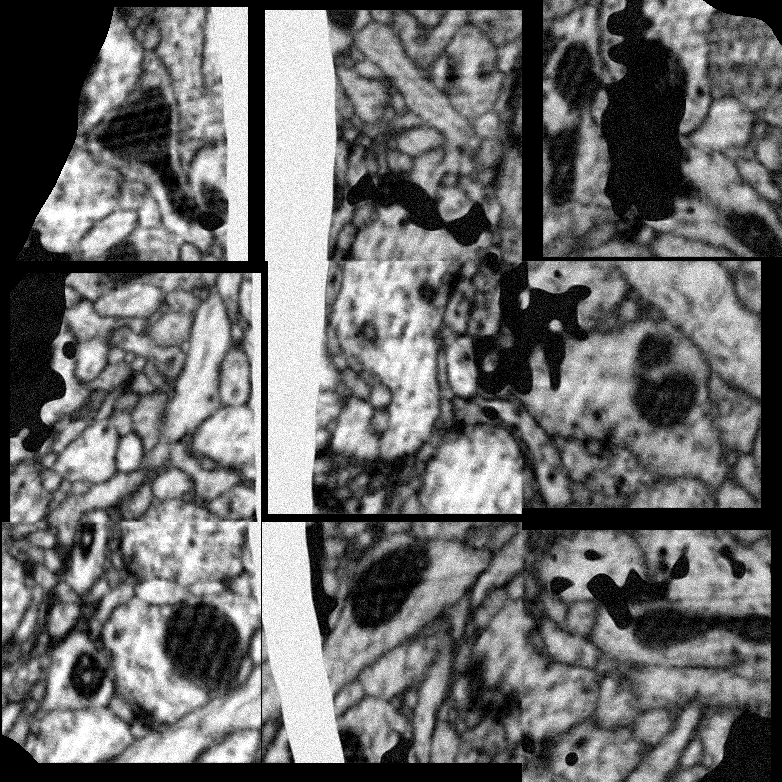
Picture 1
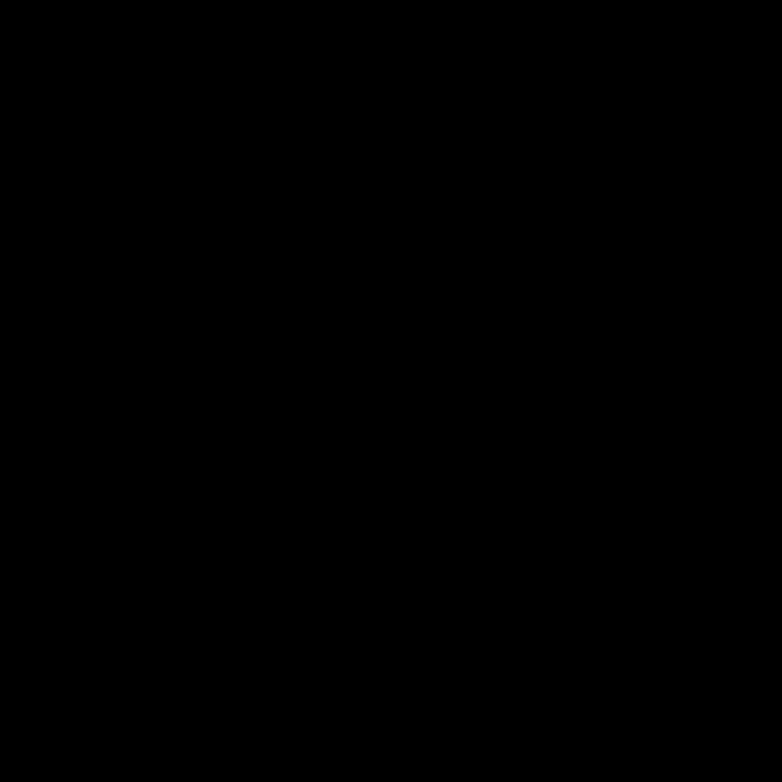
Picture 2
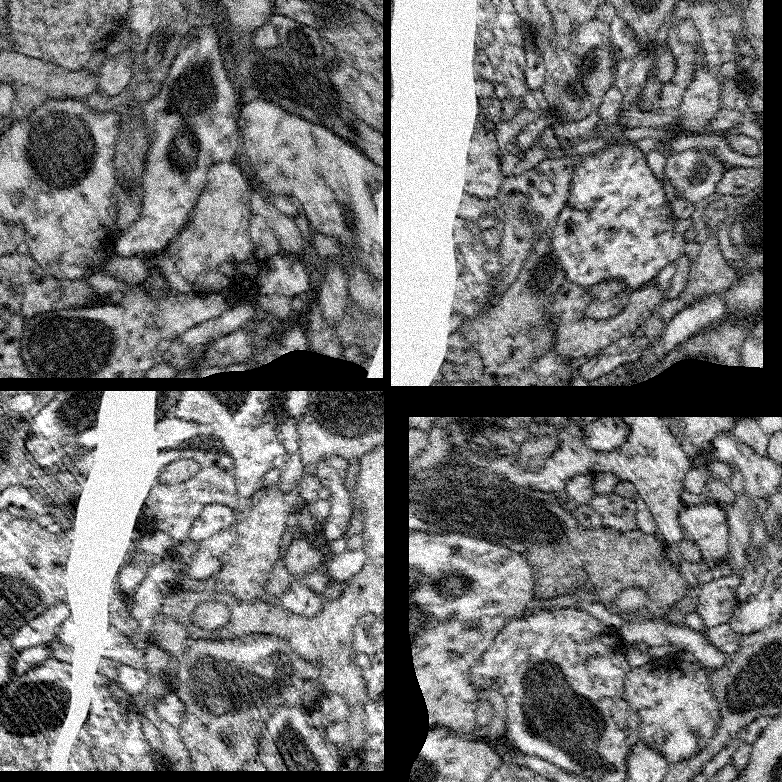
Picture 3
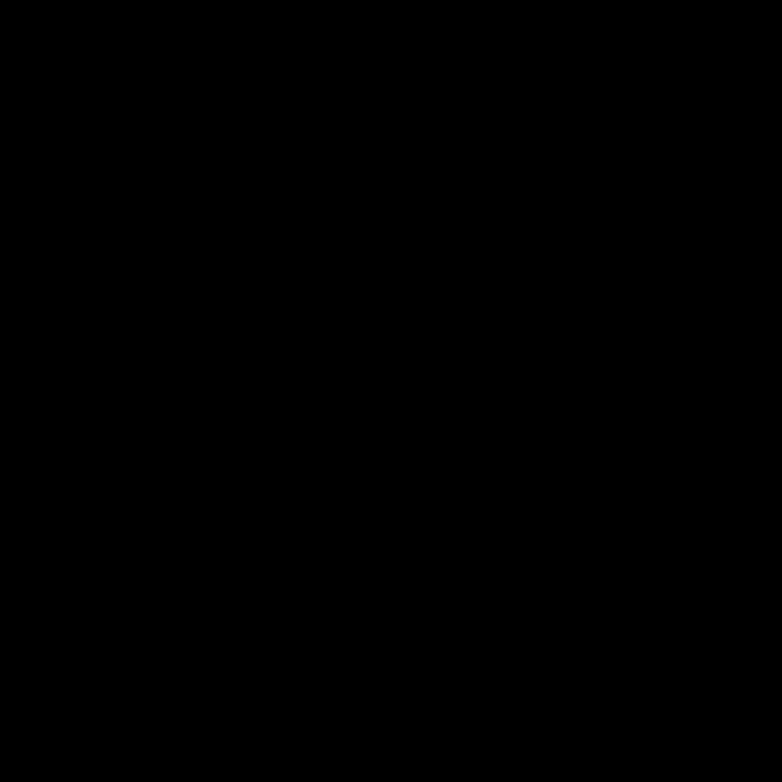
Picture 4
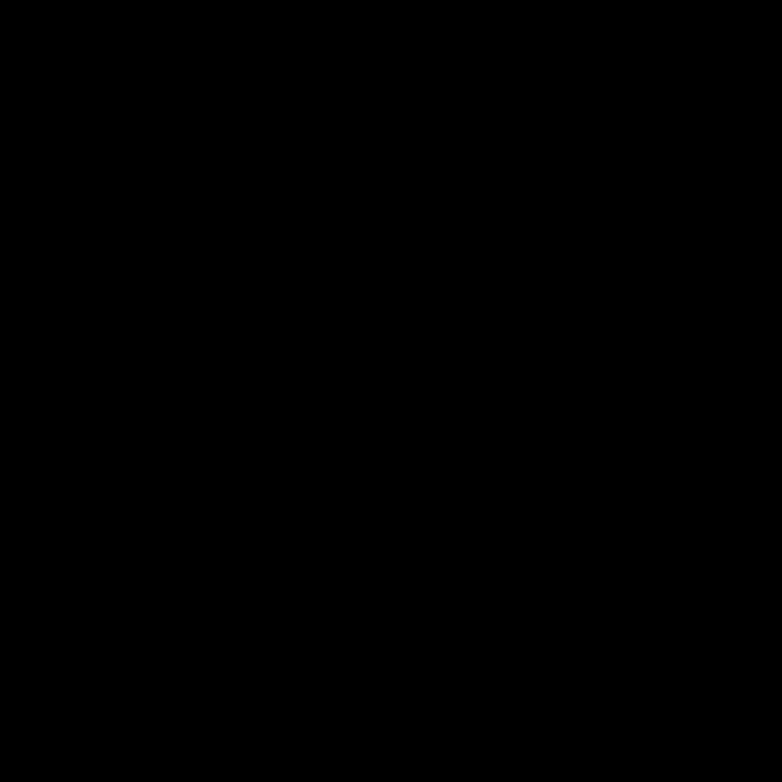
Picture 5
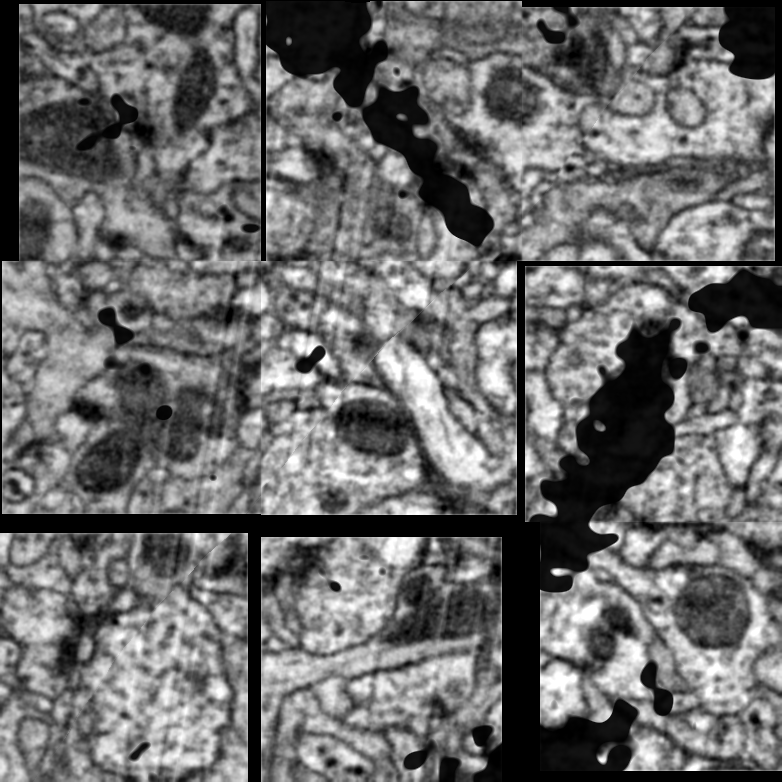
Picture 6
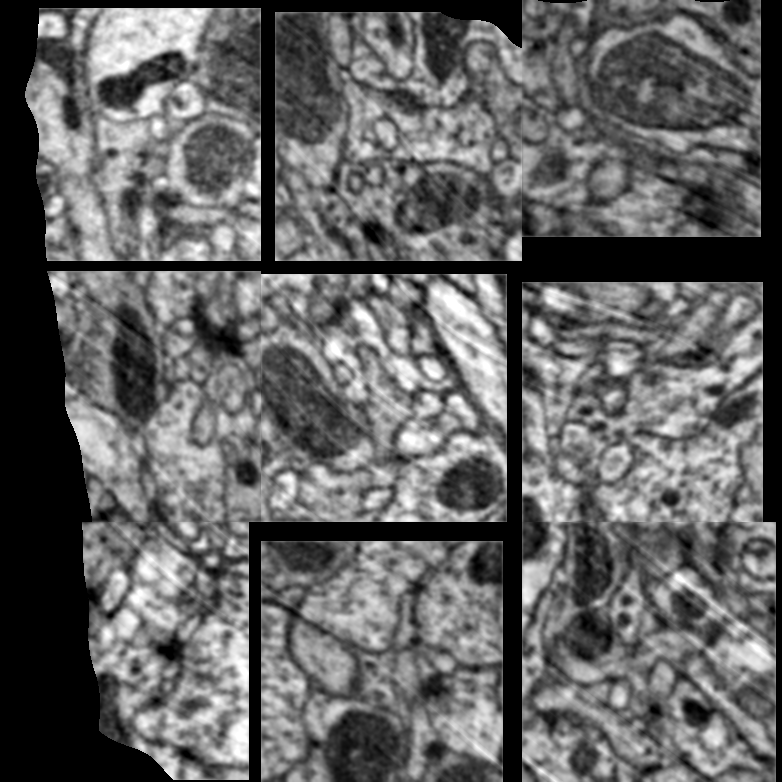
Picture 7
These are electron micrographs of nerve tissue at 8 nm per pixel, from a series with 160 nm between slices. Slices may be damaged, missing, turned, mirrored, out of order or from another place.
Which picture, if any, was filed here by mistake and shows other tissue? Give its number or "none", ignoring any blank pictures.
1

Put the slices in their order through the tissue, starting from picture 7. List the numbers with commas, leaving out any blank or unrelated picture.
7, 6, 3

